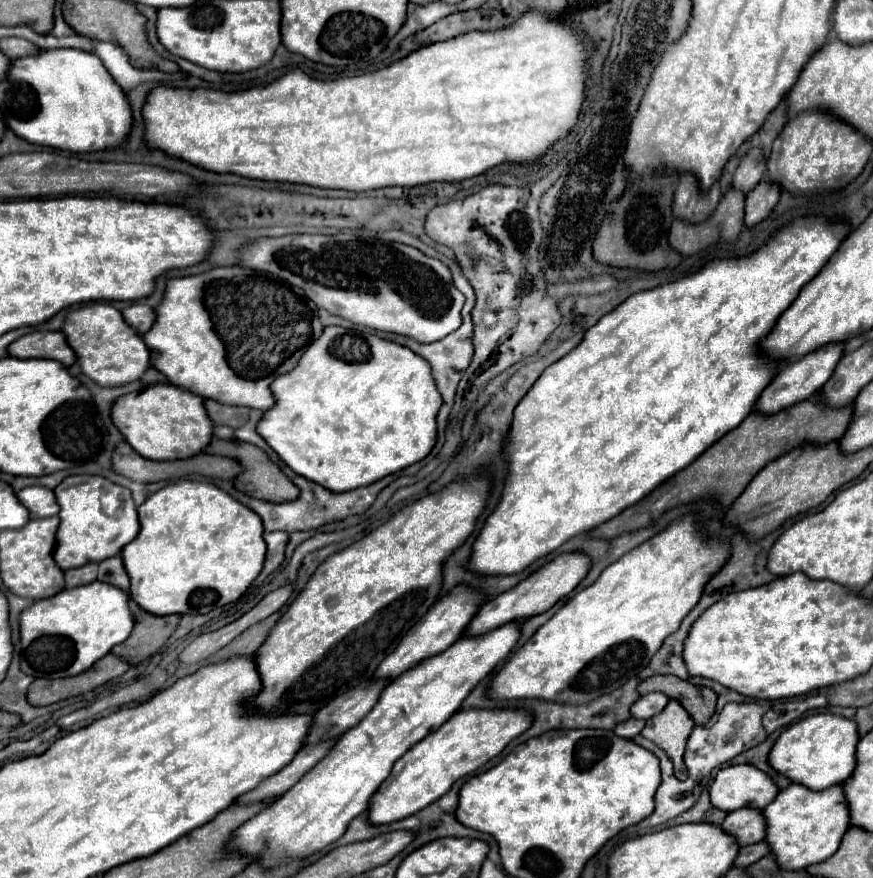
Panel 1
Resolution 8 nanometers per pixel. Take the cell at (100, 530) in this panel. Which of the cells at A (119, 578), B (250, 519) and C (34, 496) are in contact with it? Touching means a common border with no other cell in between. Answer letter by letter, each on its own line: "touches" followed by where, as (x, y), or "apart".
A: touches (109, 557)
B: touches (137, 533)
C: touches (57, 502)

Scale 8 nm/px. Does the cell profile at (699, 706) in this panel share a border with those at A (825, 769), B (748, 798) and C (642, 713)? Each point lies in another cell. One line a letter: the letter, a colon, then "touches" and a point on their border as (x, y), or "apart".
A: apart
B: apart
C: touches (656, 691)

